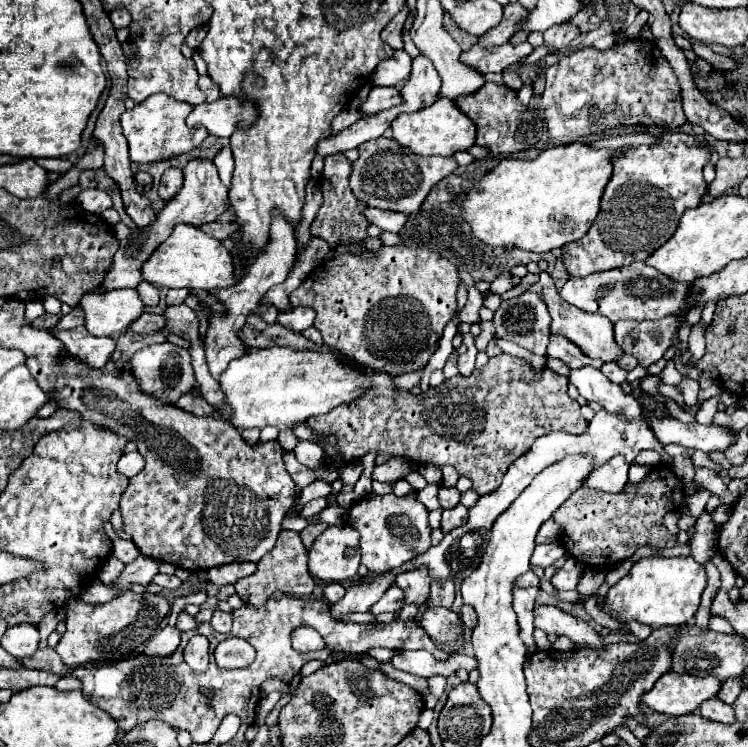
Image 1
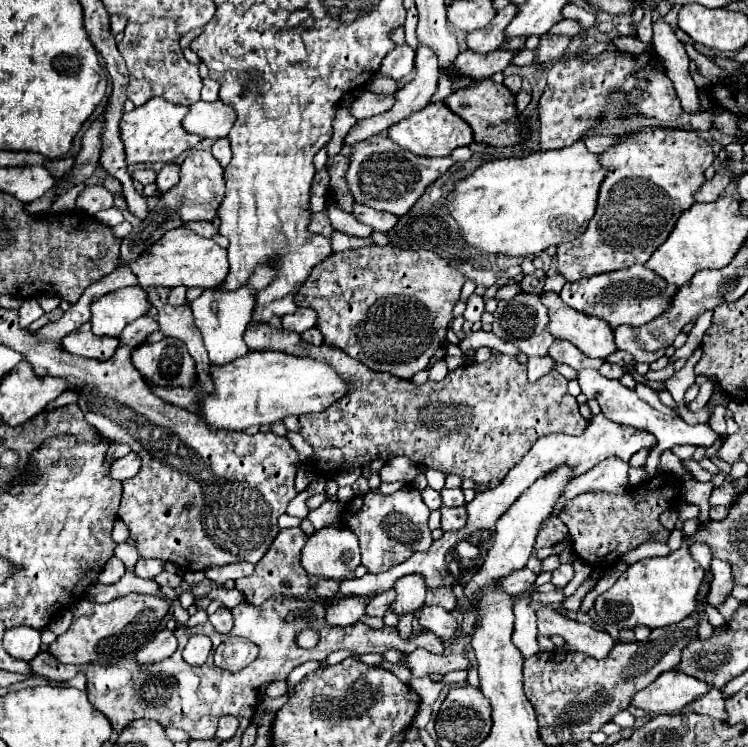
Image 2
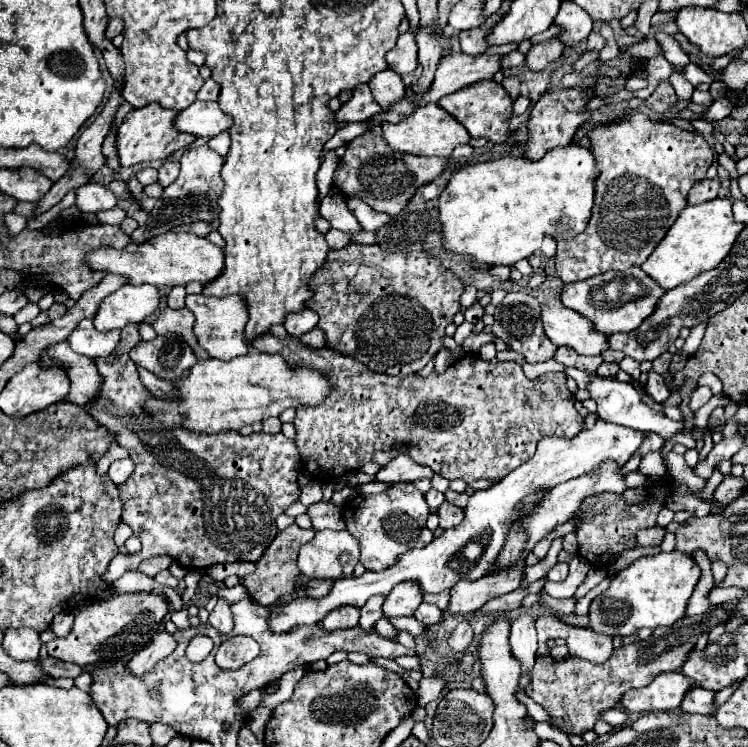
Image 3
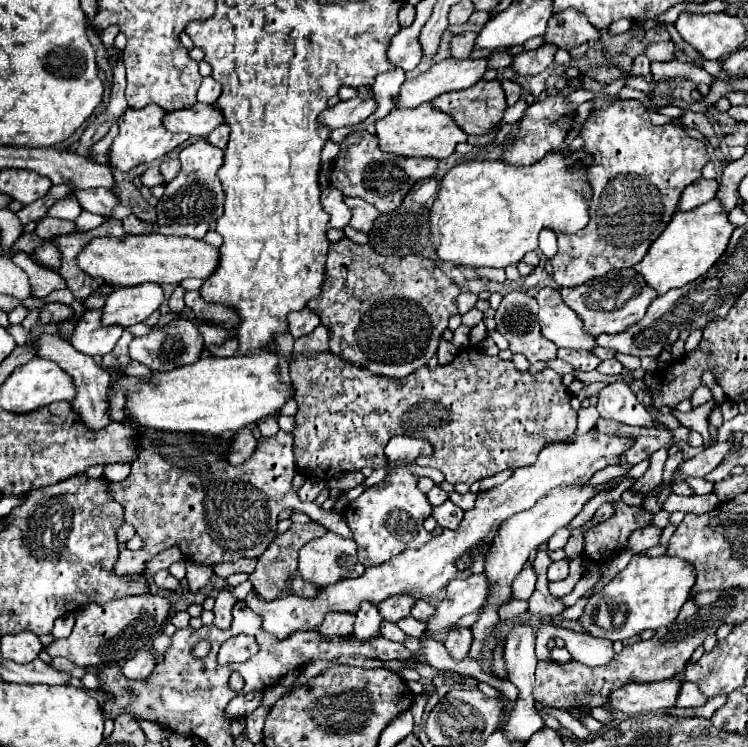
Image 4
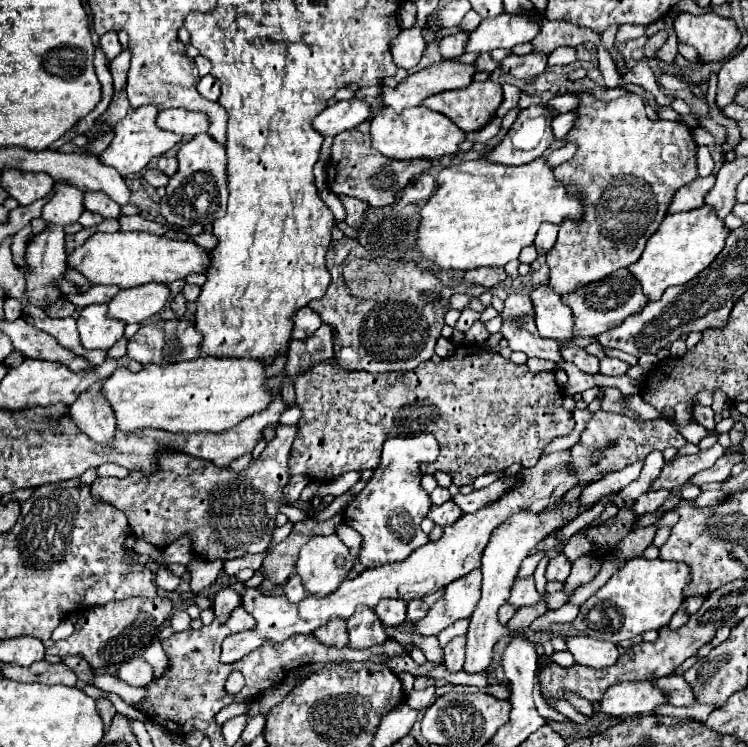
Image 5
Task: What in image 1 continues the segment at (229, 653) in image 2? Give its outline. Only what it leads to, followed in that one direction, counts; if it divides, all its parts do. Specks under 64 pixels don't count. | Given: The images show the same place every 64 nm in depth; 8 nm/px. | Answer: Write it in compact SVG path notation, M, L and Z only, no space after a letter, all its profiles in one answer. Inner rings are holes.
M228 638L220 642L218 648L214 650L214 658L220 668L244 668L252 664L254 656L256 656L254 648L240 638Z

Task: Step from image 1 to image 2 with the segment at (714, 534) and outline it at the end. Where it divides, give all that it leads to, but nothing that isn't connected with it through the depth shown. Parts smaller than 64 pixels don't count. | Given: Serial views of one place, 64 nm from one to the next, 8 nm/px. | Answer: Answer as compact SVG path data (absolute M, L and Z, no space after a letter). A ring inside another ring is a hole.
M702 484L702 486L684 486L684 498L700 508L698 524L704 524L704 522L710 520L710 516L708 516L708 512L710 512L708 498L710 498L712 490L714 490L712 484ZM694 542L690 546L690 556L708 572L710 568L710 560L712 560L712 552L710 552L710 546L704 544L704 542Z

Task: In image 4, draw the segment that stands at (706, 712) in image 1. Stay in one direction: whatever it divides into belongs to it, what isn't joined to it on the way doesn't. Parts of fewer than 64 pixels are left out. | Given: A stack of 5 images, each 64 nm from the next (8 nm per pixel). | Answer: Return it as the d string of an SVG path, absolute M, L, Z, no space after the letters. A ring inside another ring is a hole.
M682 682L682 690L678 694L678 708L700 708L706 704L706 696L702 696L702 692L696 688L696 684L692 682Z

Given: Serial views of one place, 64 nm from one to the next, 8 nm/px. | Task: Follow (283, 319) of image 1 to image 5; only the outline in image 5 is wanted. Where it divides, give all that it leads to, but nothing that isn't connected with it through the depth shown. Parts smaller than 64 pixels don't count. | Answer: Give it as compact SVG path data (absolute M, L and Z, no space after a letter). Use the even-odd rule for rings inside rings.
M308 306L296 310L294 316L292 316L292 322L294 322L292 338L296 338L296 340L304 340L304 338L312 336L322 326L320 316L312 308L308 308Z

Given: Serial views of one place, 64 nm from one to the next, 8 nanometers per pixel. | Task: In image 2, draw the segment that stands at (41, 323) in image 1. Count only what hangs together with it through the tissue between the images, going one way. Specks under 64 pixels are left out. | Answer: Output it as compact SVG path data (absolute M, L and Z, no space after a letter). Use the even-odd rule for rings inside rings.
M56 308L54 312L40 316L40 318L38 318L38 320L36 320L36 322L34 322L34 324L32 324L28 330L30 330L30 332L36 332L36 330L40 330L42 326L46 326L48 322L54 322L54 320L58 320L60 316L62 316L62 310L60 310L60 308Z

